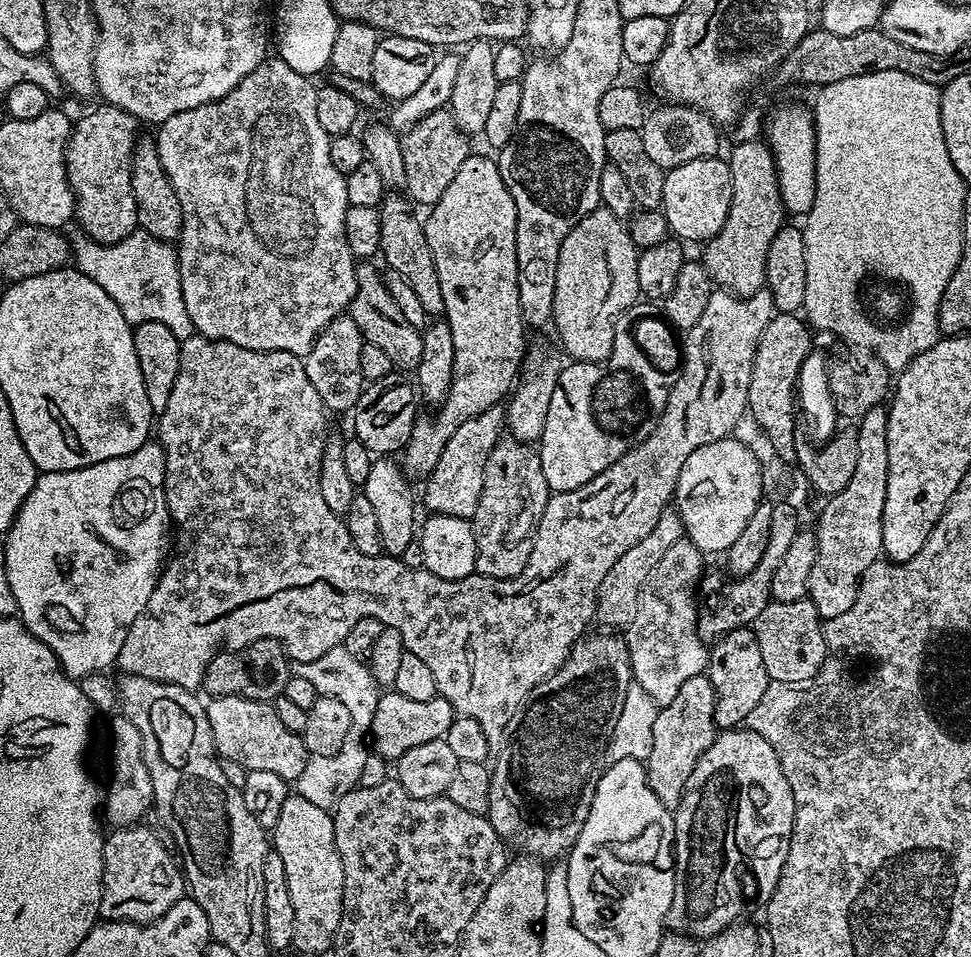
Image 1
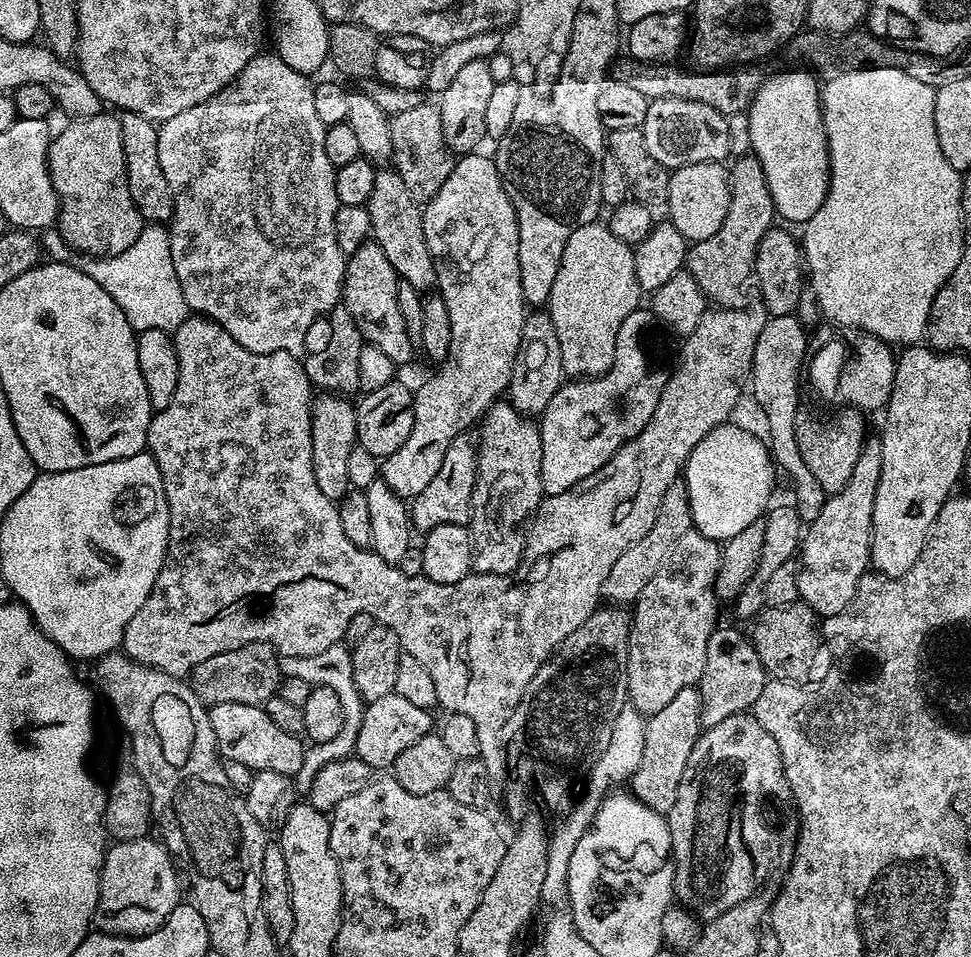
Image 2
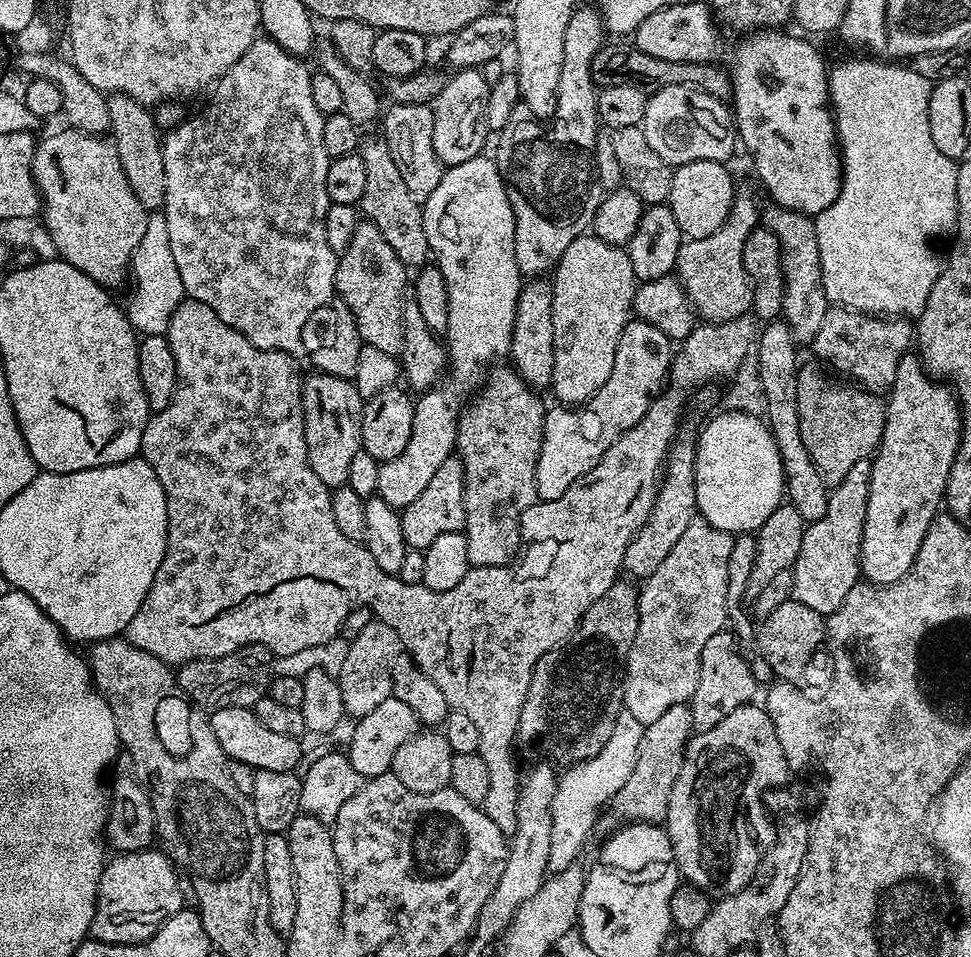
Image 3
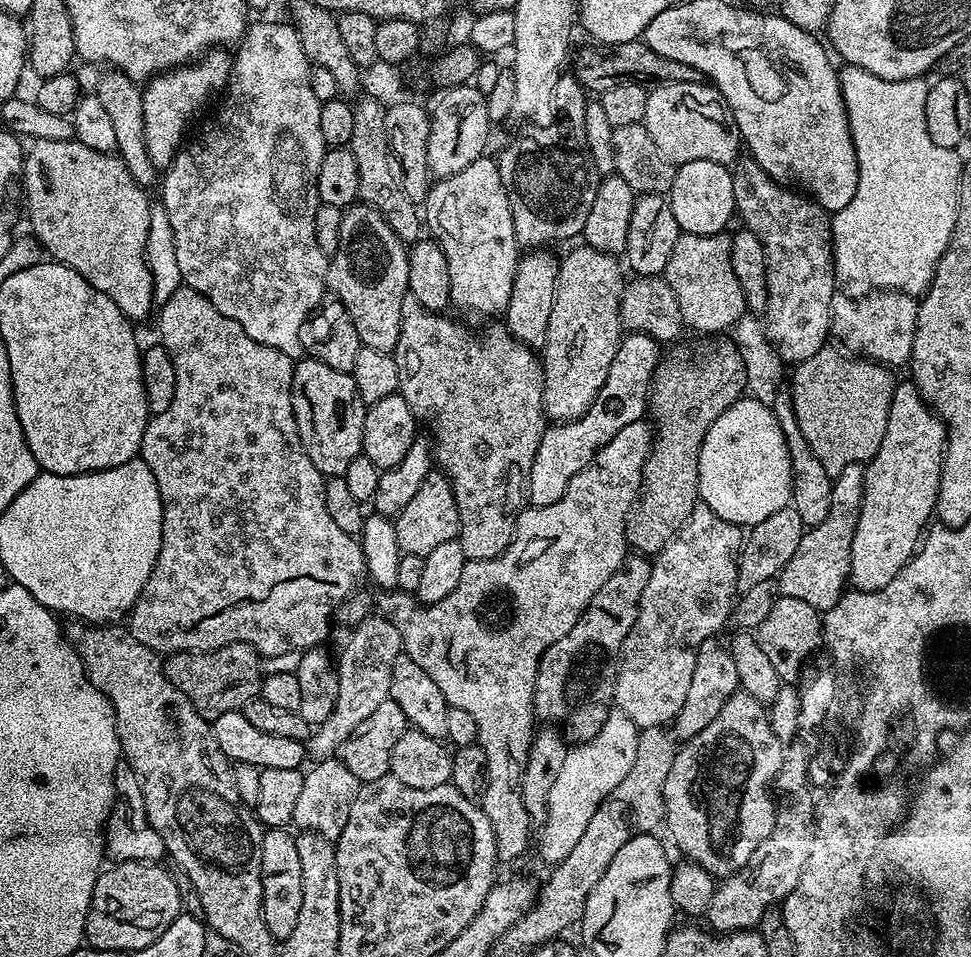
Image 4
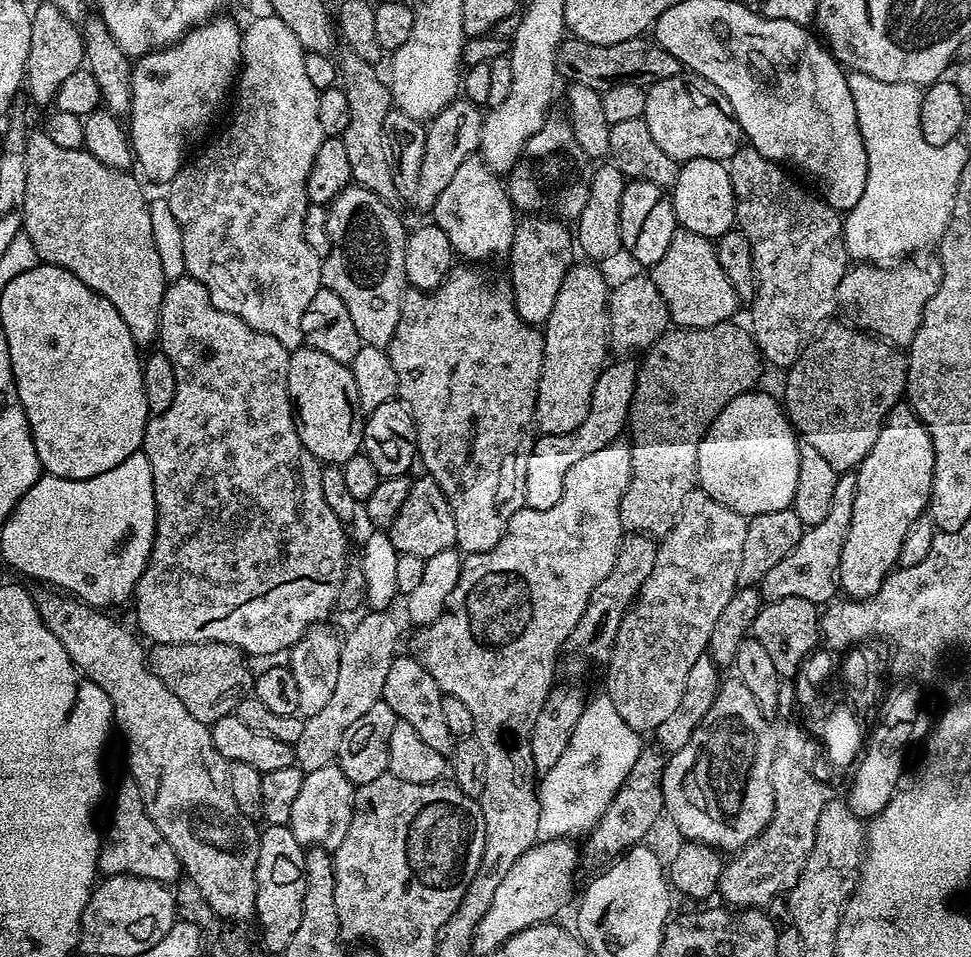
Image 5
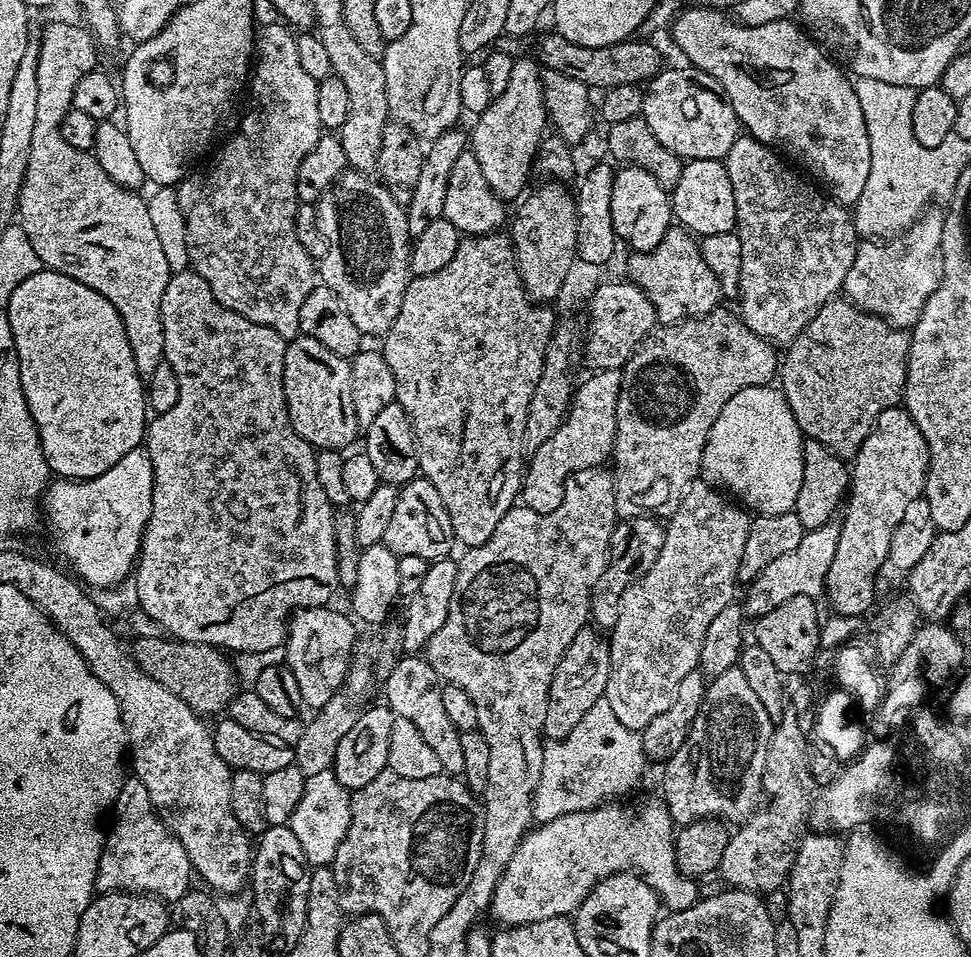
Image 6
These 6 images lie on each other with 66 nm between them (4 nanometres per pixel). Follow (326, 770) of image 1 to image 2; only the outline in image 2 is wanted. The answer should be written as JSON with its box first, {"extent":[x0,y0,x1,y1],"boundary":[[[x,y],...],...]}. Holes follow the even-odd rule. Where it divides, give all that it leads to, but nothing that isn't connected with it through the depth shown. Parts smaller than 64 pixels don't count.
{"extent":[279,642,365,792],"boundary":[[[341,642],[330,646],[329,649],[322,650],[321,653],[316,655],[283,656],[279,662],[279,670],[281,677],[305,679],[306,682],[313,684],[313,687],[330,688],[334,690],[343,704],[343,729],[339,731],[337,738],[332,739],[330,742],[311,743],[305,749],[302,767],[294,777],[294,783],[297,791],[307,792],[312,788],[313,779],[317,776],[318,770],[320,770],[322,766],[332,761],[344,760],[346,757],[355,753],[358,729],[362,724],[365,705],[354,682],[351,649],[345,643]]]}

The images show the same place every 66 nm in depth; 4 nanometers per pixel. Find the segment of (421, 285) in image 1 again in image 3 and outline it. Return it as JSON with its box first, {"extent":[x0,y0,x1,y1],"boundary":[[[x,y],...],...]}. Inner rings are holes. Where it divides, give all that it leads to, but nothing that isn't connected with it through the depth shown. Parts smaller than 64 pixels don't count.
{"extent":[358,138,430,270],"boundary":[[[383,138],[365,139],[359,149],[362,163],[366,165],[366,190],[358,205],[363,219],[367,223],[378,226],[382,238],[394,249],[394,254],[409,269],[416,270],[427,265],[430,260],[426,230],[424,229],[424,209],[421,201],[406,190],[406,182],[402,182],[402,174],[398,166],[394,166],[394,154],[390,154],[390,146]]]}

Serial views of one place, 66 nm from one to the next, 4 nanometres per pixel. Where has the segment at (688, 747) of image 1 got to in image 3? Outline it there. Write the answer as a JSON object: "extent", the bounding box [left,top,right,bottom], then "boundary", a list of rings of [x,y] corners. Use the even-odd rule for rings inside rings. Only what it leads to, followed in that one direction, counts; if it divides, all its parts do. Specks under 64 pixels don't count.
{"extent":[599,704,693,834],"boundary":[[[688,704],[670,706],[666,714],[662,714],[655,722],[644,725],[642,742],[638,742],[638,762],[634,762],[634,770],[630,773],[630,778],[626,778],[622,790],[614,794],[607,808],[600,813],[599,831],[608,834],[633,822],[663,825],[667,821],[670,794],[674,790],[678,770],[682,770],[684,751],[693,735]]]}

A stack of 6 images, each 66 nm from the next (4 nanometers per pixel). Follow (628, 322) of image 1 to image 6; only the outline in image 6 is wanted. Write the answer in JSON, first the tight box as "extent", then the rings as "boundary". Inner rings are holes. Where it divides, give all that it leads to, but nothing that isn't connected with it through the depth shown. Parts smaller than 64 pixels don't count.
{"extent":[522,368,622,514],"boundary":[[[601,368],[588,375],[592,376],[585,378],[581,388],[579,385],[575,389],[572,406],[562,426],[558,426],[527,461],[522,477],[522,504],[538,514],[550,514],[550,510],[562,506],[564,483],[573,472],[603,465],[603,460],[611,457],[612,443],[616,440],[616,403],[622,372],[618,368]]]}

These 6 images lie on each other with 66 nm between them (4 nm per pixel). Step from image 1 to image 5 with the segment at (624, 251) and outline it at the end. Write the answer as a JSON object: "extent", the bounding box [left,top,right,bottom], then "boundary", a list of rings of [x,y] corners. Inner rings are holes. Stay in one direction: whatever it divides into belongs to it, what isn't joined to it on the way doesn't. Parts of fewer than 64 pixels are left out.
{"extent":[535,262,610,436],"boundary":[[[592,262],[573,263],[562,282],[562,290],[558,290],[558,298],[554,302],[554,310],[550,310],[550,318],[542,326],[544,334],[544,357],[542,370],[538,378],[536,391],[536,423],[535,427],[545,436],[561,436],[570,434],[586,422],[586,414],[592,405],[594,386],[598,382],[610,360],[608,343],[608,298],[610,283],[599,272]]]}

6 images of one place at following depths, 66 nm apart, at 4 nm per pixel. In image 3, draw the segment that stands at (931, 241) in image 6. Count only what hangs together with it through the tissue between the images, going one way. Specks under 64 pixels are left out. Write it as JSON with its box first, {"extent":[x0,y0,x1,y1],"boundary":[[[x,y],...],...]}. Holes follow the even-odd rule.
{"extent":[810,306,914,394],"boundary":[[[832,306],[822,322],[822,330],[818,330],[818,334],[810,341],[810,348],[818,359],[829,360],[834,367],[849,372],[859,387],[884,394],[892,387],[898,374],[898,362],[909,355],[913,344],[914,328],[907,319],[866,316]]]}

